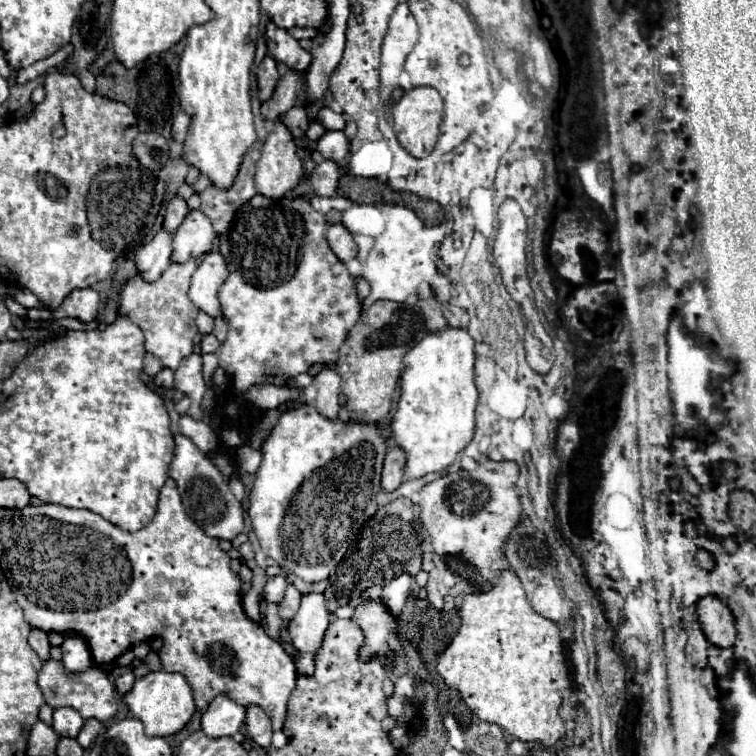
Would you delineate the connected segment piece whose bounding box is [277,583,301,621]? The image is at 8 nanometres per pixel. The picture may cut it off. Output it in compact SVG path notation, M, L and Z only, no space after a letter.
M289 583L283 601L277 605L277 607L279 607L279 615L281 615L283 619L291 621L293 615L297 613L297 609L299 609L299 599L301 599L301 593L299 593L299 591Z

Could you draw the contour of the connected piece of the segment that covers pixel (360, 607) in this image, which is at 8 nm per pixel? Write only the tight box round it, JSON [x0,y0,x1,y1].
[351,599,403,661]

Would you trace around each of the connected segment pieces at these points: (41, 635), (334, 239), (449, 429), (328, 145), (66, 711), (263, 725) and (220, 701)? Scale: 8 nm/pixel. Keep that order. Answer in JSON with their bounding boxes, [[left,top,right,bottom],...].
[[29,629,49,661],[327,223,357,263],[391,327,477,479],[317,131,349,161],[53,707,83,737],[247,707,273,749],[201,695,245,739]]

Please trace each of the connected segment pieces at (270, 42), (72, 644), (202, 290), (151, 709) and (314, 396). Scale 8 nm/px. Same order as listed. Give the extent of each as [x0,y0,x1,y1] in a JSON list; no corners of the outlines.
[[263,21,311,69],[61,635,95,673],[189,253,229,317],[125,671,195,737],[303,367,341,419]]

